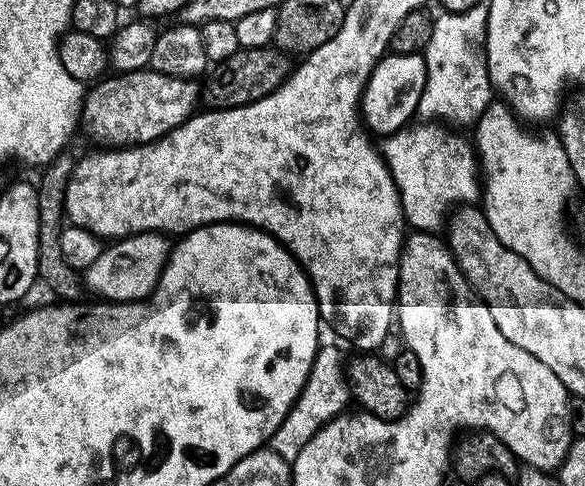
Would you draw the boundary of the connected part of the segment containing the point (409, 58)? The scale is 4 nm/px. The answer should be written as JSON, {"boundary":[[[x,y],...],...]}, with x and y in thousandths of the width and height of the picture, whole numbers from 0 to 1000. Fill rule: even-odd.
{"boundary":[[[663,107],[641,132],[621,181],[617,239],[622,259],[636,276],[648,274],[650,284],[667,282],[691,263],[704,247],[701,241],[711,239],[728,160],[730,140],[721,109]]]}

